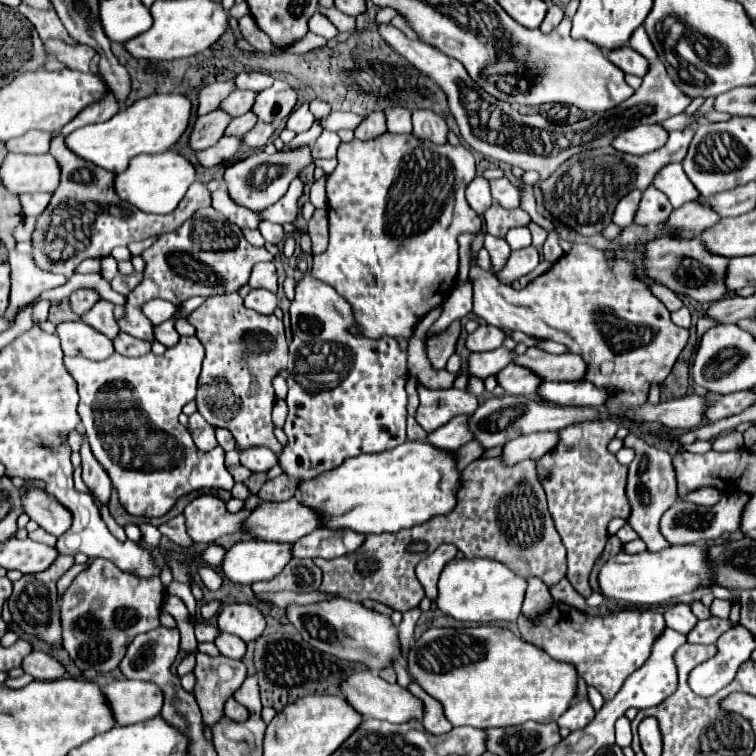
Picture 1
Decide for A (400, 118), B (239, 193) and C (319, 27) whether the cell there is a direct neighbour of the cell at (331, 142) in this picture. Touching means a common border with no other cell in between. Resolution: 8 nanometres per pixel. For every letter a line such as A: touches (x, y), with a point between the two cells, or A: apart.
A: apart
B: touches (311, 154)
C: apart

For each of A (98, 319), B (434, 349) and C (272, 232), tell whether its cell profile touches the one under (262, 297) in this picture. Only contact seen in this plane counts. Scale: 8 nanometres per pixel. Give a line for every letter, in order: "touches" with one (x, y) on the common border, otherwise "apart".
A: apart
B: apart
C: apart

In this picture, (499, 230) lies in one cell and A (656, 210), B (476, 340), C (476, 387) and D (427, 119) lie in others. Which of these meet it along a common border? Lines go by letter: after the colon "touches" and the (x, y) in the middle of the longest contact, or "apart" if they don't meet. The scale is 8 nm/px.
A: apart
B: apart
C: apart
D: apart

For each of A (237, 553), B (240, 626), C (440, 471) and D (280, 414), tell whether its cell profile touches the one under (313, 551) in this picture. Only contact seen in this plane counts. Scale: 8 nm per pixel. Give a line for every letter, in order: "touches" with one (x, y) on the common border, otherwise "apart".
A: touches (289, 551)
B: apart
C: touches (344, 528)
D: apart

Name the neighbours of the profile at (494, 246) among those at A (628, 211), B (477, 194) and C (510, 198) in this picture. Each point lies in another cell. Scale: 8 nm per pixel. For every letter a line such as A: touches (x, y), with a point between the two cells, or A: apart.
A: apart
B: apart
C: apart

